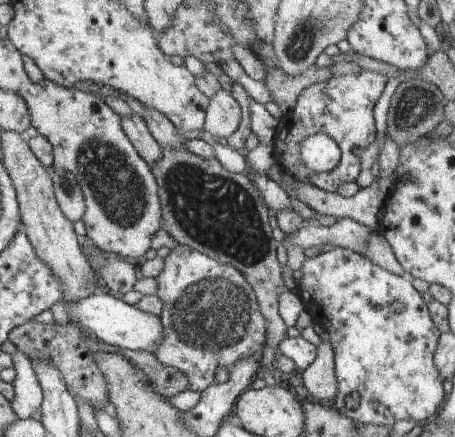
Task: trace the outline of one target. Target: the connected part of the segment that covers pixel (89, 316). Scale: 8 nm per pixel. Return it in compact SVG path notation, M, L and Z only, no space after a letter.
M109 291L96 292L89 297L75 303L57 301L50 310L53 312L56 323L86 327L92 331L104 344L130 349L133 351L154 352L163 341L163 324L157 314L150 314L140 310L136 305L128 304L121 296L111 294Z

